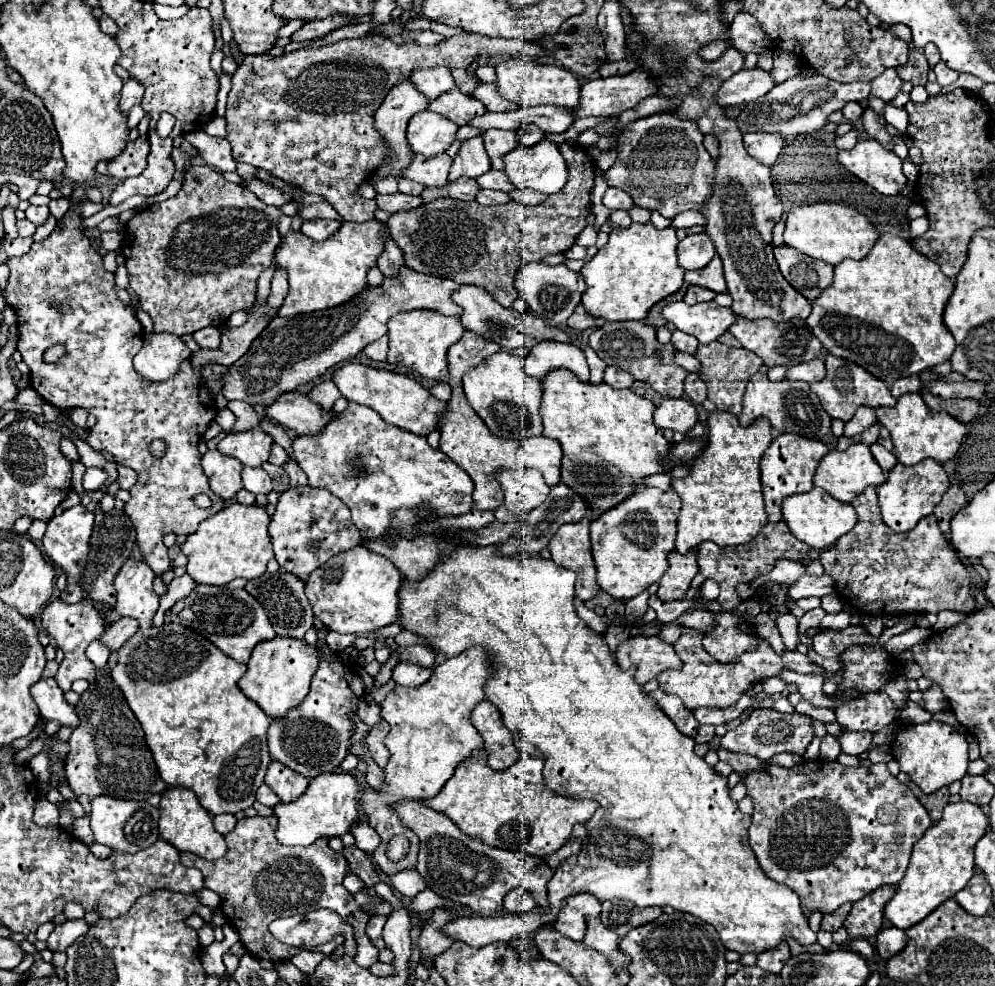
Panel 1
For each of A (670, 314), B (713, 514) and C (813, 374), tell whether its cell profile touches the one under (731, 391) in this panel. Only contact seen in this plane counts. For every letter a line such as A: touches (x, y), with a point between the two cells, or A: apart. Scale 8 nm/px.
A: touches (708, 343)
B: touches (728, 412)
C: apart

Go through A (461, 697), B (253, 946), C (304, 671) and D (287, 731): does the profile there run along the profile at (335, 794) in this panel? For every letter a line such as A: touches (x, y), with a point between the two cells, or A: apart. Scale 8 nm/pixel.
A: touches (359, 803)
B: touches (292, 845)
C: apart
D: touches (322, 773)

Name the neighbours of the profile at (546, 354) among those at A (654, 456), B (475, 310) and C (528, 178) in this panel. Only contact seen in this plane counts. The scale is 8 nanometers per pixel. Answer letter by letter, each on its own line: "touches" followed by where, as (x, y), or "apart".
A: touches (569, 371)
B: touches (551, 340)
C: apart

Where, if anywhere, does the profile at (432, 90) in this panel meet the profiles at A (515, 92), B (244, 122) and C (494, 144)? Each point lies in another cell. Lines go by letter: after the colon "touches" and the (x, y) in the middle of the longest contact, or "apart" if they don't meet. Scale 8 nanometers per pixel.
A: apart
B: touches (429, 67)
C: apart

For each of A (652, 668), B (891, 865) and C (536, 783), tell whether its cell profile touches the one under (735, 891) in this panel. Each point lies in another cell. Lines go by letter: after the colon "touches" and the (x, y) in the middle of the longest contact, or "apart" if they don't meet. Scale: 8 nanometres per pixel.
A: touches (629, 668)
B: touches (770, 877)
C: touches (560, 793)

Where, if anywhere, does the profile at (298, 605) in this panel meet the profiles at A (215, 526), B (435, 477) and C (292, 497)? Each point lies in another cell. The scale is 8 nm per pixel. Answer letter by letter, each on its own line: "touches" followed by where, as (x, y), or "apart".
A: touches (257, 577)
B: apart
C: touches (295, 575)

